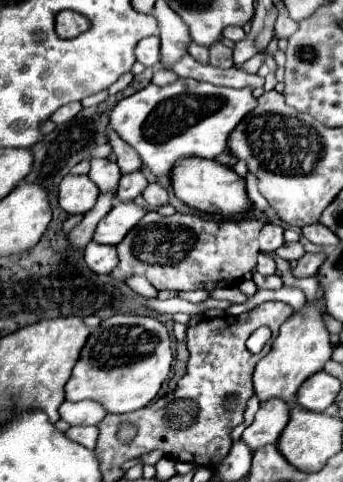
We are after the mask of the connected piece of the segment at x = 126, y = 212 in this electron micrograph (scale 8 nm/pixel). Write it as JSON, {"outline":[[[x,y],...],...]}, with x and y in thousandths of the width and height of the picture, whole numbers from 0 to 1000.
{"outline":[[[388,417],[335,421],[329,434],[289,459],[277,488],[271,488],[271,500],[306,504],[306,508],[341,508],[370,488],[370,479],[405,463],[405,454],[423,442],[429,438],[405,425],[394,425]]]}

